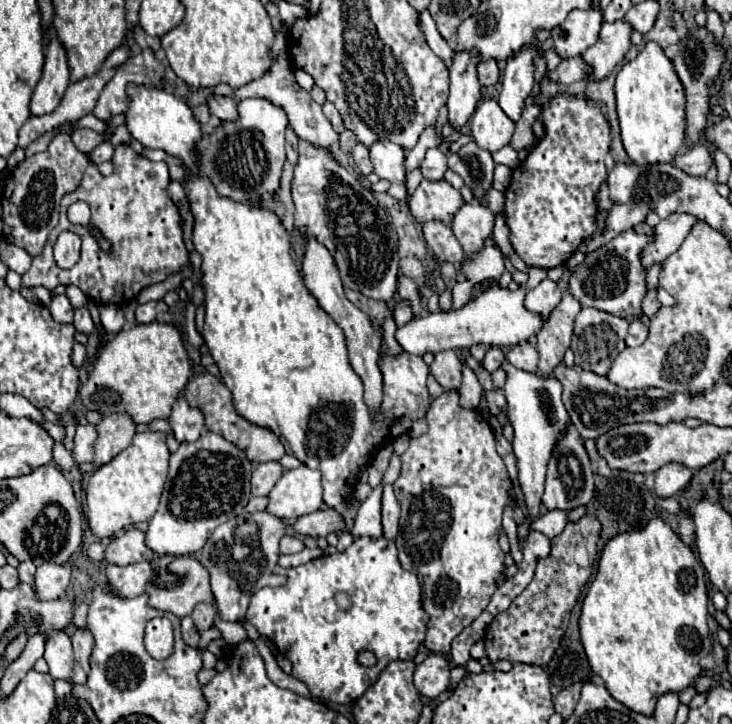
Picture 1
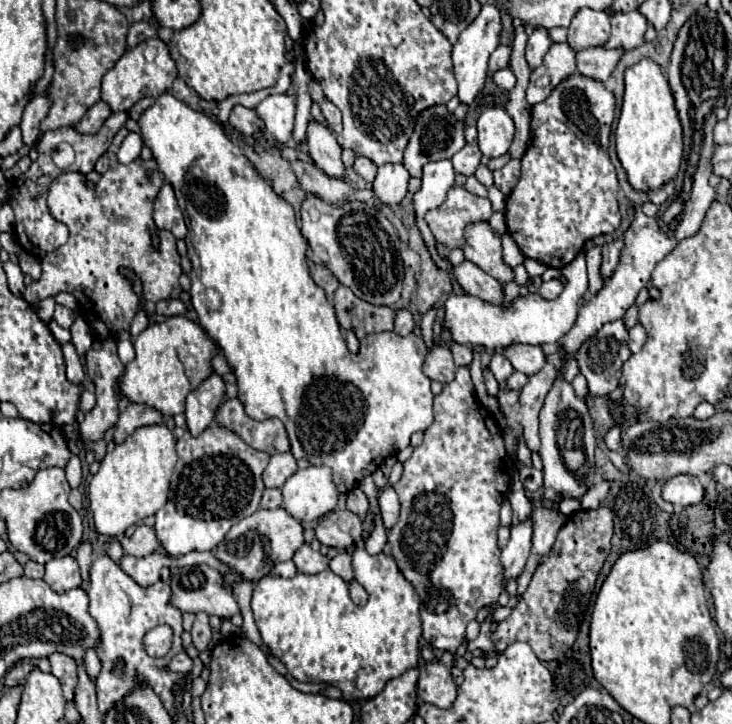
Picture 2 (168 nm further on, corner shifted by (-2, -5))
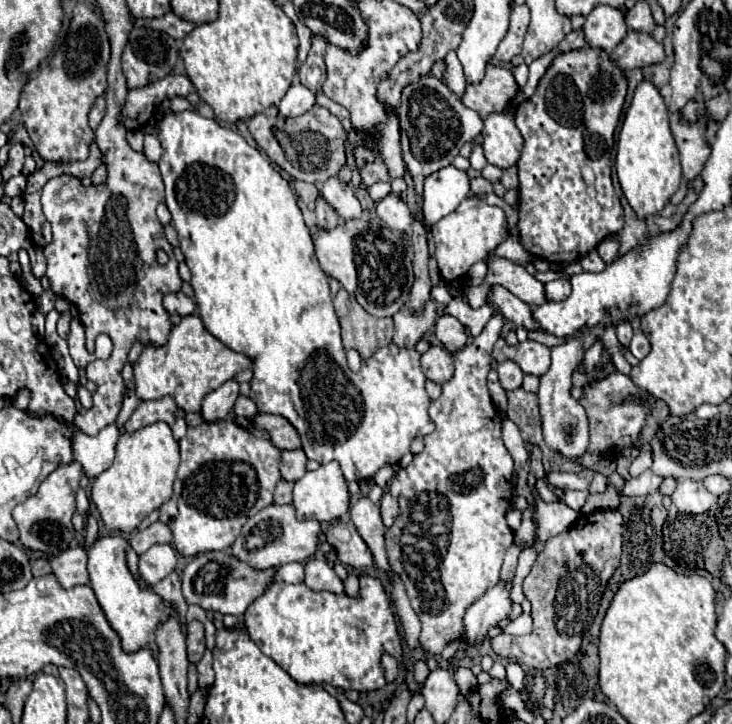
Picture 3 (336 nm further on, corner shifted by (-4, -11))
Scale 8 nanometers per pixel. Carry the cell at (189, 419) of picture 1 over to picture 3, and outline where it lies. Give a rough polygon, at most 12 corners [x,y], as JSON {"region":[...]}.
{"region":[[225,381],[211,391],[201,407],[205,421],[225,419],[235,399],[239,383]]}

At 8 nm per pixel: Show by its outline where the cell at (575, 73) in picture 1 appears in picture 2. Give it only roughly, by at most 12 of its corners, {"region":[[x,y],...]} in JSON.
{"region":[[583,49],[577,73],[607,81],[621,49]]}

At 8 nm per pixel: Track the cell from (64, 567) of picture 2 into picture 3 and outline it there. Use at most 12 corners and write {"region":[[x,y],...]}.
{"region":[[81,545],[53,555],[53,575],[65,589],[89,583]]}

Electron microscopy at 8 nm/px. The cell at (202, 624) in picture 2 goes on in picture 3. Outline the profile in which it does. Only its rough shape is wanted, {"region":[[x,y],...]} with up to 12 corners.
{"region":[[187,623],[187,659],[199,663],[205,651],[203,623]]}

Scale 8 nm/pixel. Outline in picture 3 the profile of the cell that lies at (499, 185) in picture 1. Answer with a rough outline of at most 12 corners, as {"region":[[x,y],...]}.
{"region":[[517,167],[503,171],[501,183],[505,189],[517,189]]}

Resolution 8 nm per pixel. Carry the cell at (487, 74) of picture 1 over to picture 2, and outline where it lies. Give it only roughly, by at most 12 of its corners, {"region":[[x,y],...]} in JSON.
{"region":[[499,45],[489,57],[489,75],[509,67],[511,49]]}

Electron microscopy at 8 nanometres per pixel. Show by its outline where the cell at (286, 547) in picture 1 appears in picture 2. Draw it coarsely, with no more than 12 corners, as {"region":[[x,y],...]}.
{"region":[[307,543],[295,551],[293,563],[301,573],[319,573],[329,559]]}

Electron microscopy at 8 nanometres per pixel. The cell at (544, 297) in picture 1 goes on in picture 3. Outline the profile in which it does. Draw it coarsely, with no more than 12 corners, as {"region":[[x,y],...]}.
{"region":[[567,277],[545,285],[549,301],[563,301],[571,293]]}

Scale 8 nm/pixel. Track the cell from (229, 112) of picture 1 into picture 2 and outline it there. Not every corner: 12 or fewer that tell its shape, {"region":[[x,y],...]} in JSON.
{"region":[[233,107],[229,123],[243,135],[263,127],[253,109]]}

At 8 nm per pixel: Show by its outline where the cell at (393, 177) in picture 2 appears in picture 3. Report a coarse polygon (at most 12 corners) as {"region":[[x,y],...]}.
{"region":[[395,193],[377,201],[385,227],[407,233],[413,223],[409,207]]}

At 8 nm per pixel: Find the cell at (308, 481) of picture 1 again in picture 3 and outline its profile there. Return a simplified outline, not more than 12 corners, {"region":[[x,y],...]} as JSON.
{"region":[[337,461],[307,471],[293,489],[297,519],[335,521],[349,511]]}

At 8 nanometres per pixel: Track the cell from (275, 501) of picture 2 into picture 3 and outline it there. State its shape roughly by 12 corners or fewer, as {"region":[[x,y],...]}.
{"region":[[281,479],[275,489],[275,503],[291,503],[293,481]]}

